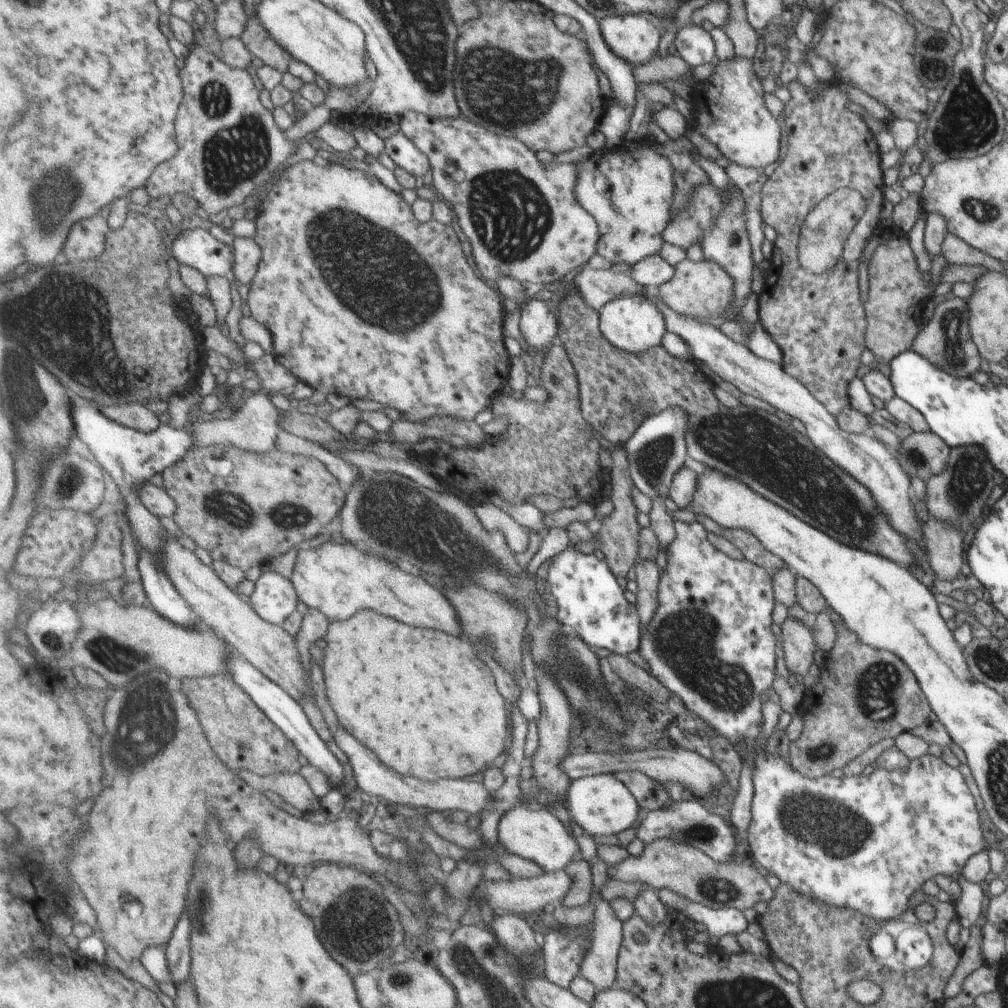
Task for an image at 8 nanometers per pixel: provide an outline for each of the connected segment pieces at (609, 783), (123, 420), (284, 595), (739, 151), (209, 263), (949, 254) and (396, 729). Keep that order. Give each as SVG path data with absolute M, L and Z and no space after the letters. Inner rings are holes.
M611 773L575 779L565 796L566 806L573 820L591 836L611 836L629 830L635 824L641 810L641 805L630 788Z
M129 402L122 405L105 404L98 406L100 413L107 415L120 425L128 426L144 433L155 432L159 425L159 418L152 413L149 408L145 408L143 404L137 402Z
M275 571L263 573L247 601L267 622L281 625L299 606L297 589L291 579Z
M735 56L728 61L712 63L716 65L715 74L709 80L699 83L699 89L694 93L692 105L695 115L696 111L698 113L698 120L689 125L715 144L729 162L751 168L765 168L767 164L775 164L775 160L783 156L783 140L787 140L787 131L781 118L776 119L763 102L763 84L759 82L767 74L770 75L769 71L753 71L751 59L737 59Z
M203 228L181 230L172 241L173 256L183 265L196 268L205 276L230 276L231 250Z
M946 232L940 246L941 255L946 263L950 265L981 266L1005 275L1004 268L998 260L991 258L988 254L969 246L951 232Z
M363 609L347 620L330 623L324 639L326 647L321 662L324 672L324 685L327 700L331 703L339 724L343 725L353 736L356 736L359 742L362 742L368 749L375 751L388 767L396 770L399 774L404 777L420 776L429 780L463 779L464 776L471 776L475 772L483 772L485 766L489 762L493 762L505 750L505 742L507 742L507 736L509 736L508 701L497 690L497 682L495 682L495 676L493 676L491 668L481 660L481 655L467 638L464 639L439 629L429 630L429 628L407 626L407 624L403 624L395 618L383 616L375 610ZM419 764L421 764L421 768L425 764L433 764L433 766L429 766L427 774L425 774L423 770L419 770Z

